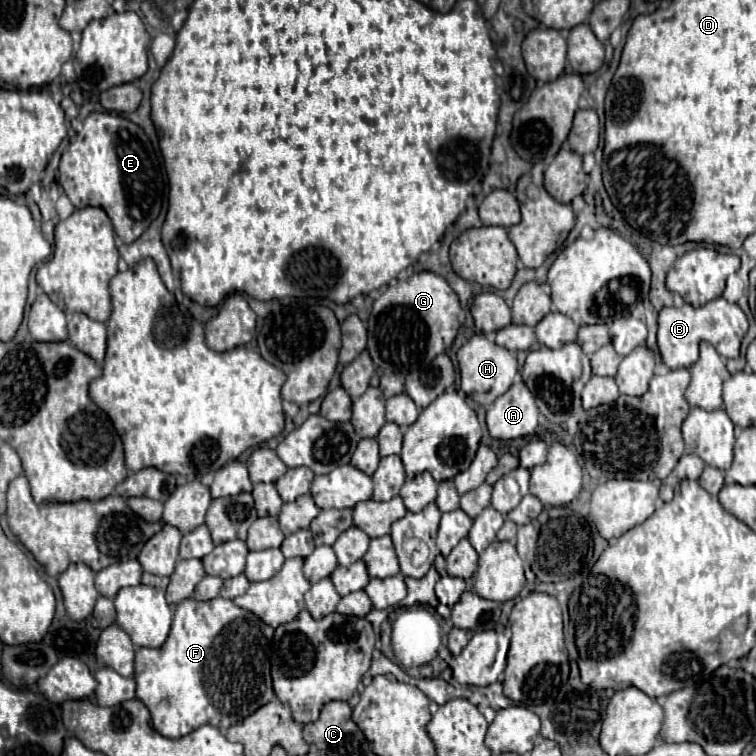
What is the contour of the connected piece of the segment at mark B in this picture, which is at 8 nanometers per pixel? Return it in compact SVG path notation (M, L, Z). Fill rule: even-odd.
M717 297L701 307L693 307L685 303L683 307L663 307L659 311L659 331L657 331L657 345L663 363L669 369L681 369L681 367L691 367L697 361L699 353L699 343L709 341L719 355L725 359L735 359L739 357L739 347L741 339L745 337L749 329L747 315L737 303L729 303L725 297Z

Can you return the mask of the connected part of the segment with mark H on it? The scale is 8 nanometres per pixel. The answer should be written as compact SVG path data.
M475 335L457 351L457 361L461 369L461 389L471 397L475 403L489 407L497 397L501 397L513 383L513 377L519 371L515 353L507 351L505 347L497 345L495 341L487 339L485 335Z

